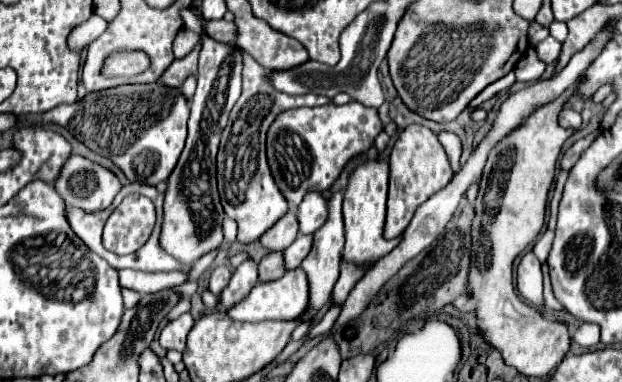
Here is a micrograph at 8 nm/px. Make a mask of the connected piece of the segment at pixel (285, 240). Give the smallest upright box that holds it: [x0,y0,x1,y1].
[260,211,300,251]

